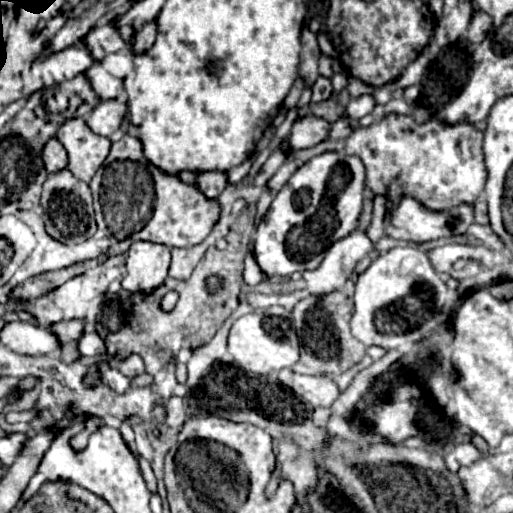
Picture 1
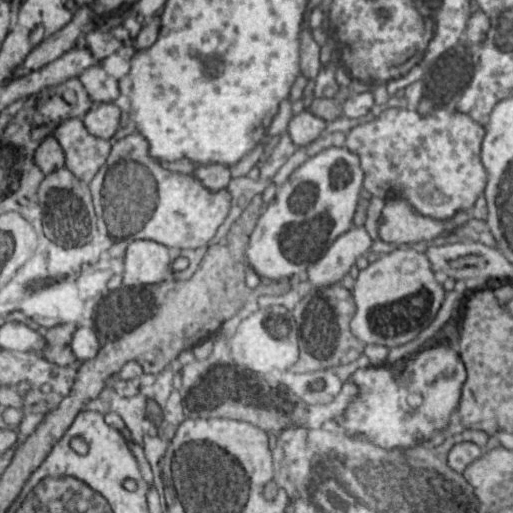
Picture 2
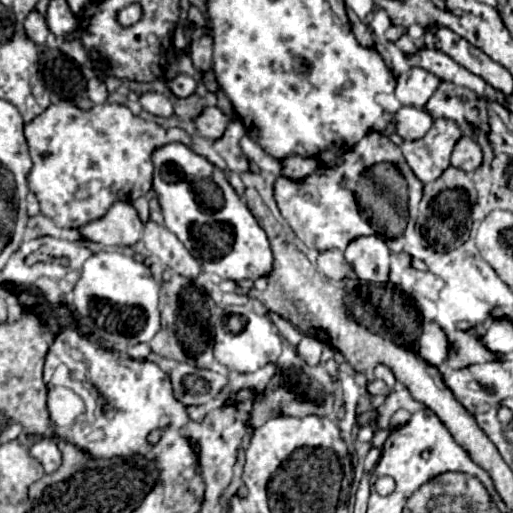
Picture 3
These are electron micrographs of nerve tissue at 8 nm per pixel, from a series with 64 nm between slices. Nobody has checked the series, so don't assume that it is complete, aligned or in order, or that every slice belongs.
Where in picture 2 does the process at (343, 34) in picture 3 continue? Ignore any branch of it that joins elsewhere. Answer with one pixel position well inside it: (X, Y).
(228, 49)

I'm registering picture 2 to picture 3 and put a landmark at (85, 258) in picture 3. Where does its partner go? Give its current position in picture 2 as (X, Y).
(427, 258)

